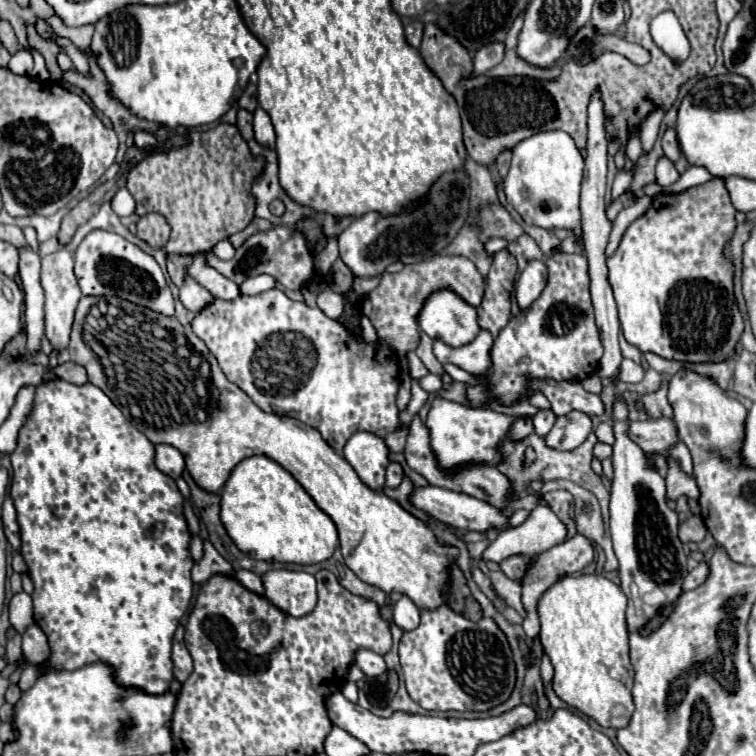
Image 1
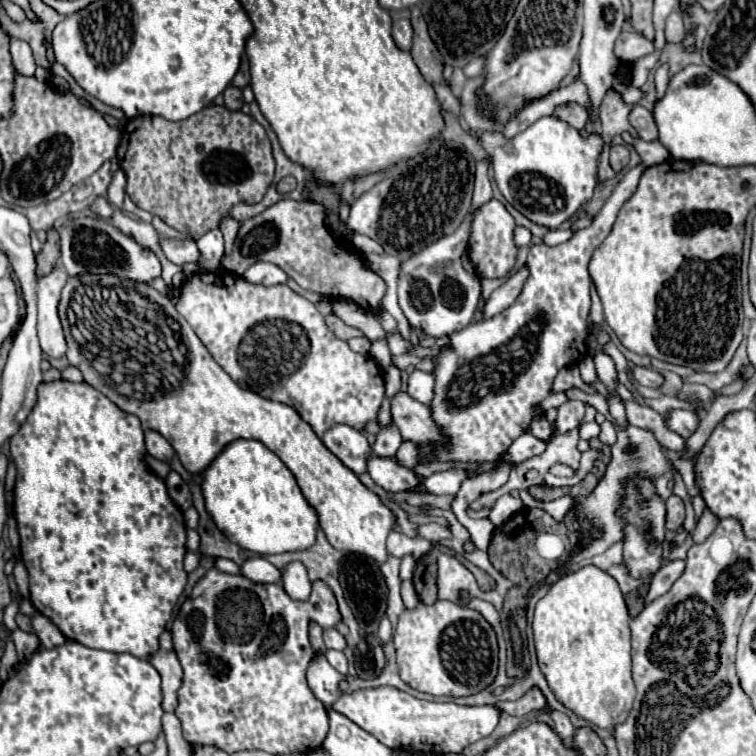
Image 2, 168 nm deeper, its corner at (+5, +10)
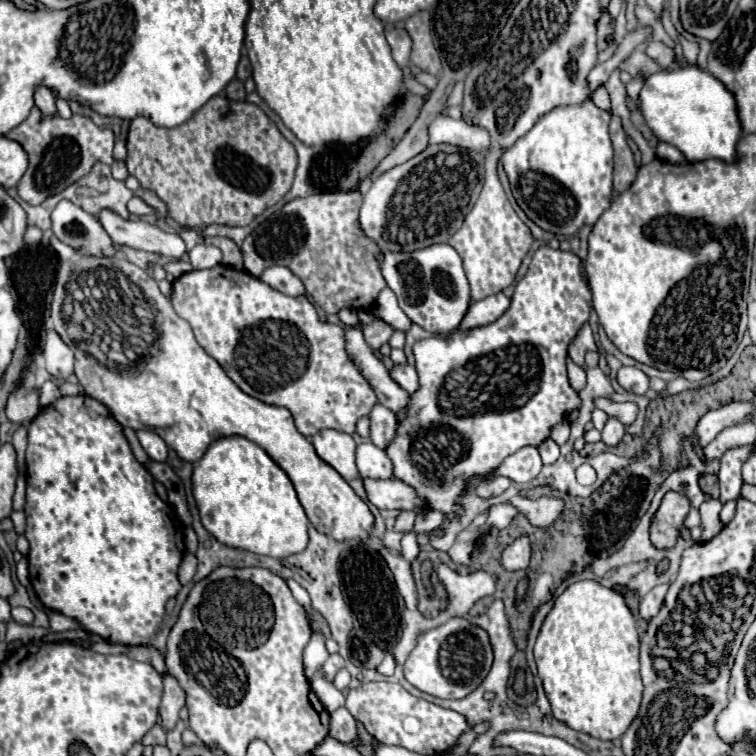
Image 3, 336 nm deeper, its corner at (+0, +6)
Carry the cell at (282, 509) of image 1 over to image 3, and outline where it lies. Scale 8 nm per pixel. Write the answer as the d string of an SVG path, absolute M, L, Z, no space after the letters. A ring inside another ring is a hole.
M244 436L214 440L192 470L192 494L202 526L232 548L286 558L308 544L308 518L286 472Z

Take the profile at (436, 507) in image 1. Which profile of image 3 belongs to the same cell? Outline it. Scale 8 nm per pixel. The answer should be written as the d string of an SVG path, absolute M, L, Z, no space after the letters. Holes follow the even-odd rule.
M360 442L356 446L356 466L362 478L394 478L392 462L388 460L382 448L376 448L372 442Z

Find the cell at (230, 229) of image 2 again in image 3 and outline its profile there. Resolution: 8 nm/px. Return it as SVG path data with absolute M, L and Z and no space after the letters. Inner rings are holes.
M205 237L204 242L206 244L222 242L222 250L228 250L228 266L240 270L240 266L242 266L242 254L240 254L238 246L232 240L228 240L228 238Z

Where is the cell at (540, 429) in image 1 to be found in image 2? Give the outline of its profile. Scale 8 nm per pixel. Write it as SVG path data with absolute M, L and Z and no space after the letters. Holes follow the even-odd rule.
M537 414L537 416L533 418L533 422L531 422L529 432L531 432L533 436L541 438L541 440L549 440L553 428L551 428L551 422L545 418L545 414Z

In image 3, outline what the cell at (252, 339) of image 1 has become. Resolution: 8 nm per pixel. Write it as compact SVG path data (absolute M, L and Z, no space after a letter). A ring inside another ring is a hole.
M218 264L208 270L192 270L178 276L172 282L170 302L176 314L192 326L198 344L222 366L232 382L252 398L288 408L298 432L306 438L312 438L318 430L324 428L354 434L356 420L366 416L378 402L372 386L364 380L344 350L340 326L320 322L316 308L308 302L306 296L290 298L254 278L246 270Z

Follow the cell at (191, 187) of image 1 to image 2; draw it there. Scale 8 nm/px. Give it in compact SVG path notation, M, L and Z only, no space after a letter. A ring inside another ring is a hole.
M207 106L201 112L171 122L161 116L139 116L127 122L117 150L119 166L127 176L127 194L143 210L159 216L163 222L199 240L205 232L219 228L221 220L239 202L259 202L273 182L275 160L271 144L261 124L243 112L231 112L225 106Z

